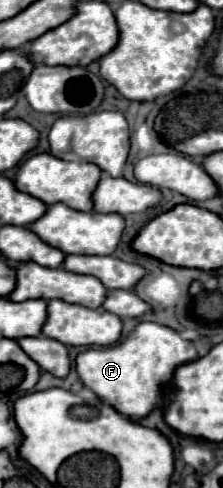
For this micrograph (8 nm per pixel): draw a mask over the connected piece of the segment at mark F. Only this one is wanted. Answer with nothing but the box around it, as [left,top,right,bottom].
[76,321,198,417]

